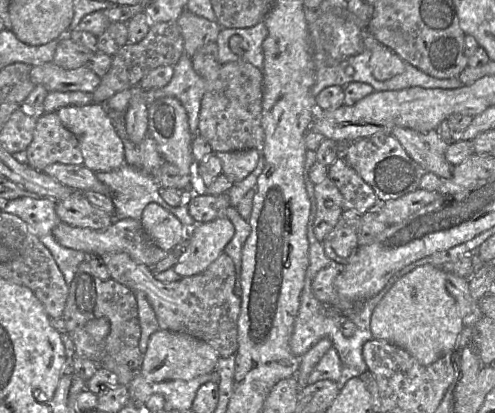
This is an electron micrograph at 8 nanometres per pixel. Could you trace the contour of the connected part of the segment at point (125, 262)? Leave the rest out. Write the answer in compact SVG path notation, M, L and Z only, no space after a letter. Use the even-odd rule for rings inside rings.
M107 252L99 258L108 268L111 279L146 295L161 330L200 339L212 346L221 358L236 354L241 298L235 294L236 269L227 254L222 253L203 273L170 283L156 280L152 268L138 263L127 253Z

